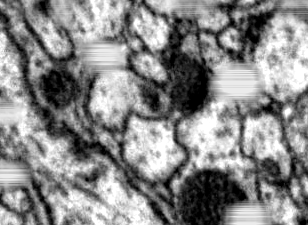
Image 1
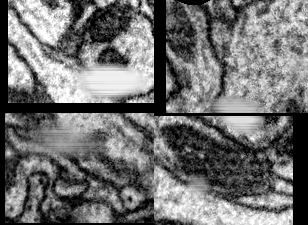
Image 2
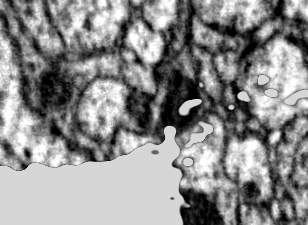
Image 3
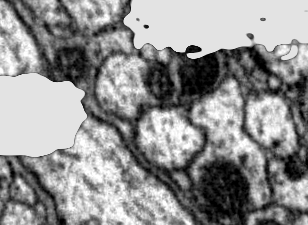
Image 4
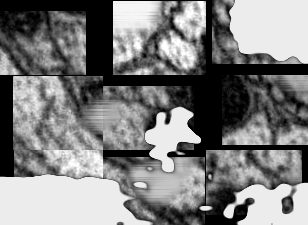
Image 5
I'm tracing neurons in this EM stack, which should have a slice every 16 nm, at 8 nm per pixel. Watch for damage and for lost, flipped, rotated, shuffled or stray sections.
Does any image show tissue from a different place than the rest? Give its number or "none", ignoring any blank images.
2

